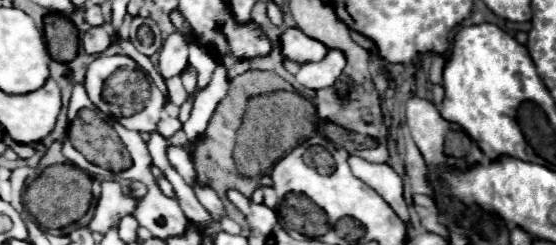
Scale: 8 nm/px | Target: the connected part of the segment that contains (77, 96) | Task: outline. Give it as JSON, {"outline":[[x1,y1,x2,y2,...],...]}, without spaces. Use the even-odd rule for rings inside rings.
{"outline":[[82,84,74,86,72,95,70,98,67,117,69,120,73,120,76,117,76,113,84,107,89,107,89,99,87,99,87,93]]}

